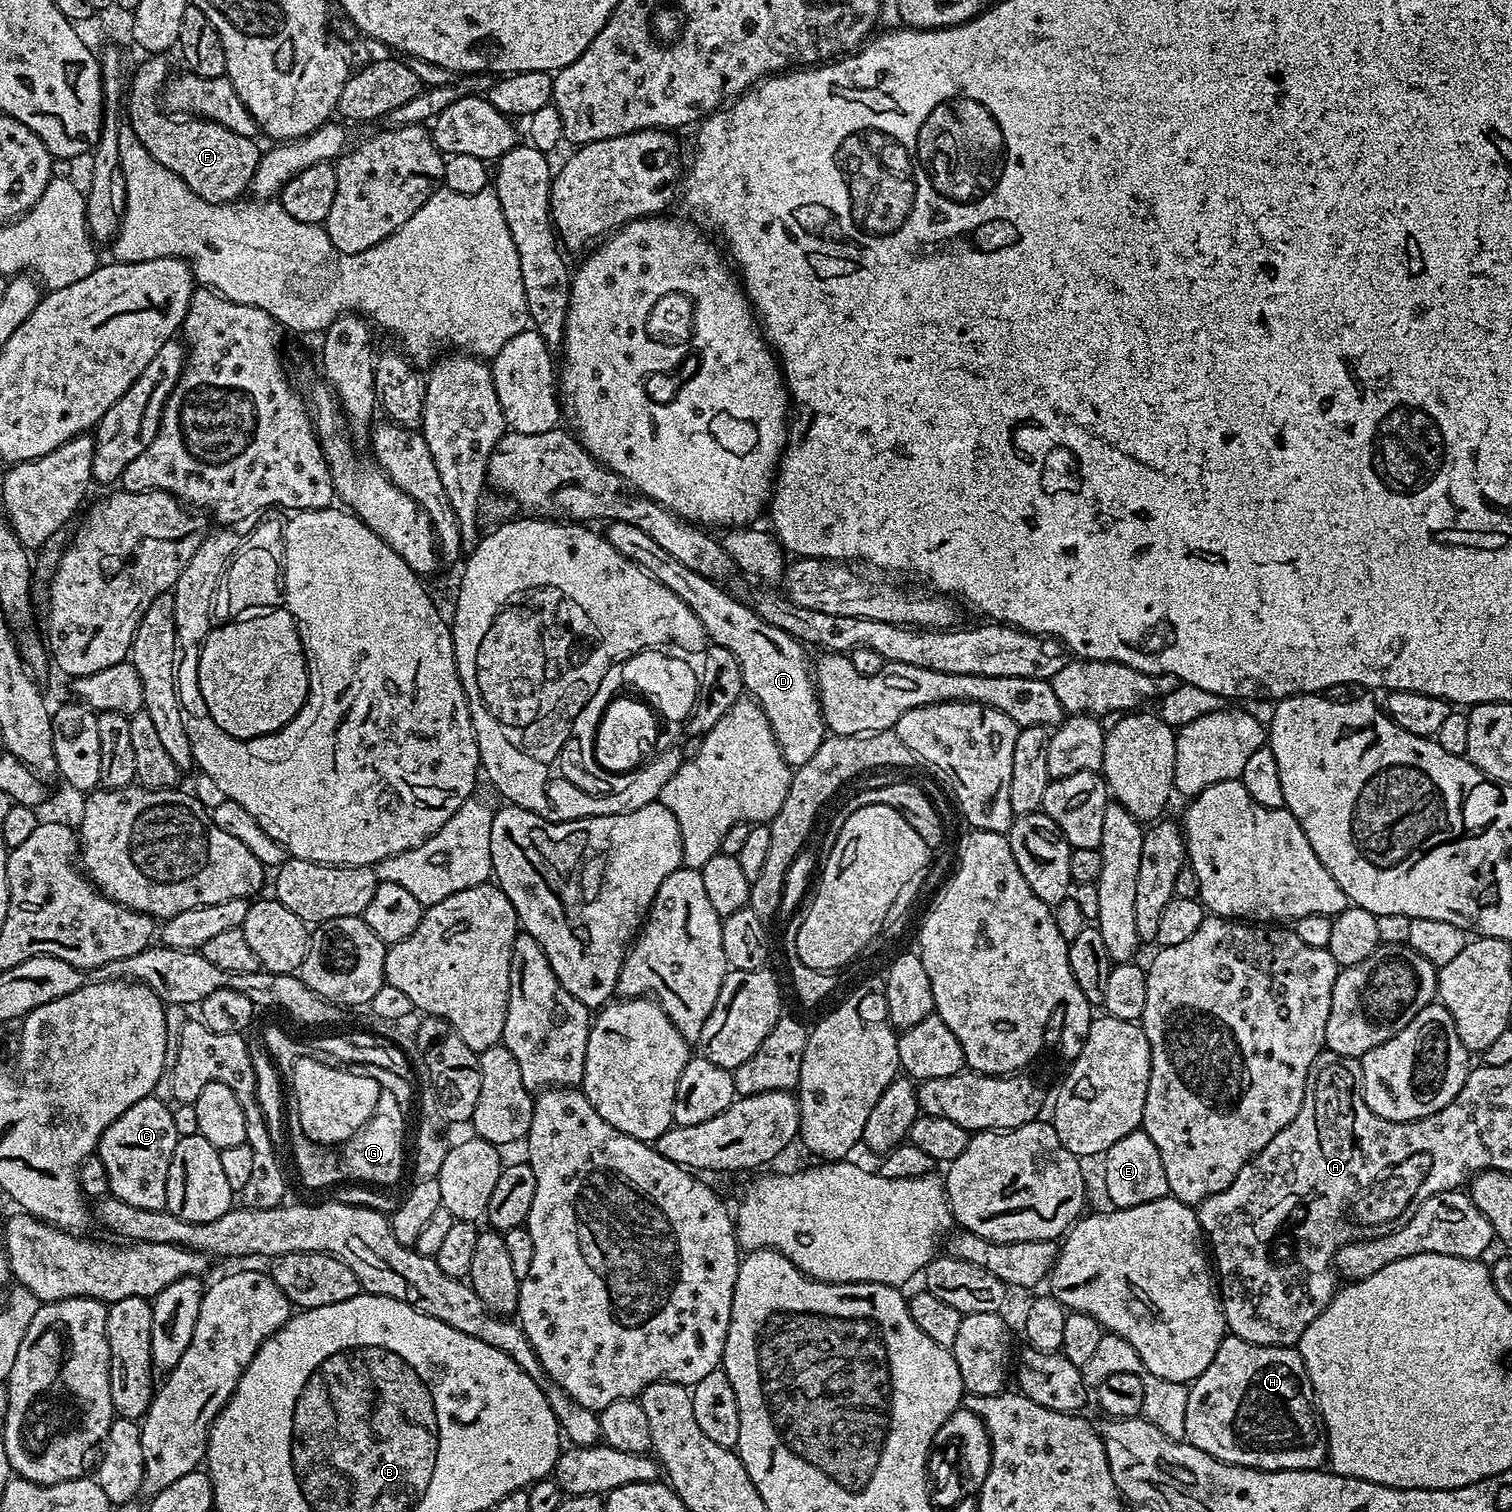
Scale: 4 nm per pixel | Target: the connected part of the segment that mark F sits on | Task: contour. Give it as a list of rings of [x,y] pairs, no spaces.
[[[152,54],[144,59],[148,60],[142,61],[137,66],[133,76],[131,73],[130,83],[126,88],[126,123],[132,127],[132,132],[138,138],[138,142],[142,142],[142,146],[147,152],[155,160],[162,162],[162,166],[166,166],[166,170],[174,170],[174,174],[178,174],[178,178],[182,178],[182,182],[186,182],[186,186],[190,186],[190,190],[194,190],[194,194],[198,194],[198,198],[211,204],[239,201],[251,189],[252,179],[258,170],[262,148],[255,144],[257,141],[253,137],[234,134],[234,130],[213,120],[199,118],[171,120],[167,116],[169,113],[162,107],[161,99],[160,102],[158,100],[158,92],[163,91],[165,82],[169,79],[165,57],[160,54]]]

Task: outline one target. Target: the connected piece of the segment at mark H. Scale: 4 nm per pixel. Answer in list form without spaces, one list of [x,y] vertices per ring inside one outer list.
[[[1231,1334],[1225,1335],[1218,1346],[1218,1354],[1214,1354],[1214,1362],[1202,1370],[1200,1377],[1191,1381],[1186,1398],[1186,1430],[1184,1440],[1198,1450],[1210,1454],[1227,1464],[1237,1464],[1243,1468],[1261,1468],[1267,1472],[1281,1472],[1282,1470],[1306,1470],[1307,1468],[1319,1469],[1328,1459],[1328,1433],[1324,1430],[1324,1422],[1312,1394],[1312,1383],[1306,1374],[1304,1360],[1299,1351],[1292,1346],[1262,1346],[1261,1344],[1248,1344],[1242,1338]]]

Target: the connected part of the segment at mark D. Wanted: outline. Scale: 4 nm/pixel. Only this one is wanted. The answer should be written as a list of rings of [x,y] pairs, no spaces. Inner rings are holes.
[[[621,520],[611,521],[607,528],[606,535],[610,546],[614,546],[614,550],[618,550],[622,558],[630,558],[630,562],[634,562],[639,568],[644,568],[658,582],[662,582],[666,590],[678,594],[678,598],[682,598],[682,602],[686,602],[686,606],[690,606],[690,610],[694,610],[694,614],[702,622],[707,639],[712,644],[730,650],[730,654],[738,658],[745,693],[755,700],[766,714],[788,767],[795,770],[806,762],[810,762],[810,758],[818,754],[818,746],[822,746],[826,738],[826,729],[824,715],[820,709],[820,695],[816,692],[814,672],[810,667],[810,656],[808,660],[807,654],[804,653],[807,652],[805,645],[795,640],[790,634],[786,634],[786,630],[778,630],[778,626],[766,622],[745,601],[743,604],[742,601],[735,600],[717,581],[706,578],[690,570],[690,566],[678,562],[678,558],[674,558],[667,550],[662,550],[662,546],[658,546],[658,542],[654,542],[654,538],[646,534],[646,530],[638,530],[638,526],[630,526],[630,522]]]

